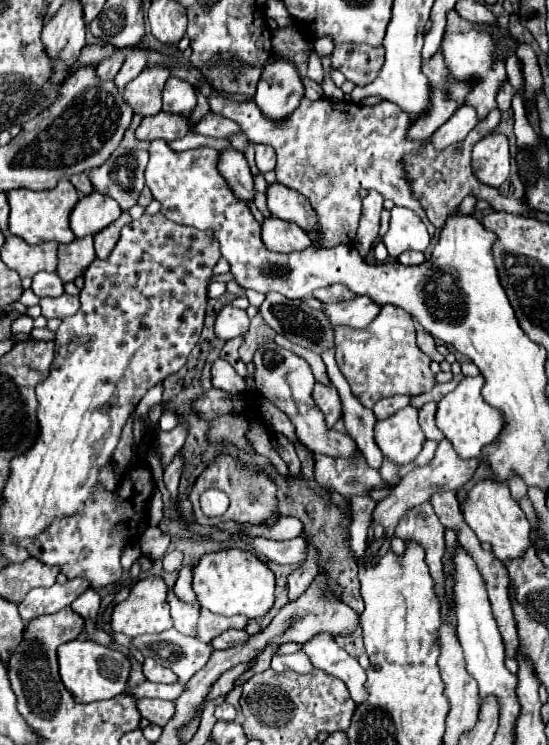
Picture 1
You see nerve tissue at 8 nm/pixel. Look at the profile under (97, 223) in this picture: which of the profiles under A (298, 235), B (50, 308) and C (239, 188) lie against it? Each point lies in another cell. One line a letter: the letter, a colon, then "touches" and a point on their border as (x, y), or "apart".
A: apart
B: apart
C: apart

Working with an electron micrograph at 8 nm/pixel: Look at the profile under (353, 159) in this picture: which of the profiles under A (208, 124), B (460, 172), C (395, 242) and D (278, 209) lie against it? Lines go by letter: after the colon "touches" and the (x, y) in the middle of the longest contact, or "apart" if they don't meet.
A: touches (227, 118)
B: touches (410, 186)
C: touches (418, 215)
D: touches (306, 199)

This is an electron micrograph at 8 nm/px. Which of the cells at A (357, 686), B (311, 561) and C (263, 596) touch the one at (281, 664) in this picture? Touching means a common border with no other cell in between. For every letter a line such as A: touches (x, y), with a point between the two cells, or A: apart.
A: touches (308, 658)
B: apart
C: apart

